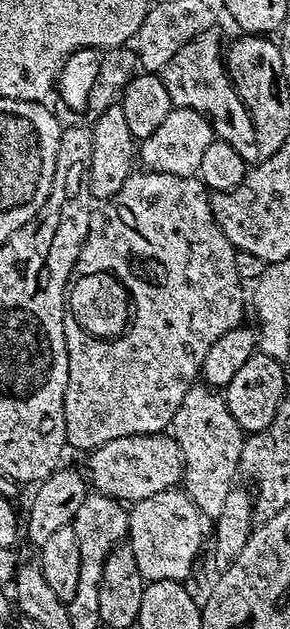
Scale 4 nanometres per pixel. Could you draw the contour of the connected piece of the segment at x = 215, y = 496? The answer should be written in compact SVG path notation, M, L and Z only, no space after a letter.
M196 382L184 394L180 410L169 426L174 440L182 451L184 491L199 508L203 517L213 518L220 514L228 494L235 488L240 476L240 450L244 433L242 427L228 414L223 393L205 383Z

